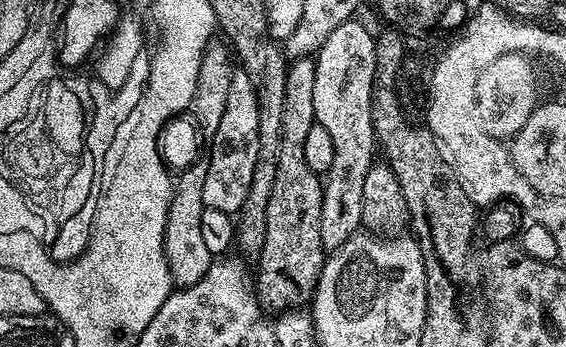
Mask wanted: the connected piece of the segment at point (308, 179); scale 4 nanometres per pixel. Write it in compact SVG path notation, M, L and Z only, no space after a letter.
M298 57L295 61L291 60L286 67L286 82L284 83L284 119L280 123L280 163L276 166L276 183L272 186L272 196L268 199L268 231L264 235L264 247L262 252L257 254L256 261L258 261L258 277L256 273L256 292L258 294L258 304L262 306L263 310L271 311L286 311L291 307L302 305L311 300L314 296L314 289L318 286L318 276L322 274L322 264L327 259L327 250L322 247L322 240L320 239L320 207L322 206L322 187L324 184L323 178L319 174L312 171L312 167L308 167L308 163L304 163L304 138L308 136L308 130L316 123L314 120L314 108L312 107L312 86L316 84L316 71L314 70L315 58Z

